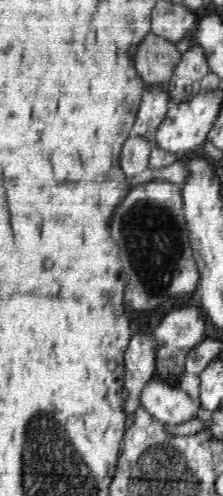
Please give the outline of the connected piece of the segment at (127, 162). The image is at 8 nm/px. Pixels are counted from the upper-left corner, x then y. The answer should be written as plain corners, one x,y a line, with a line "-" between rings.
131,134
122,145
120,167
128,179
134,178
146,169
153,148
150,139

